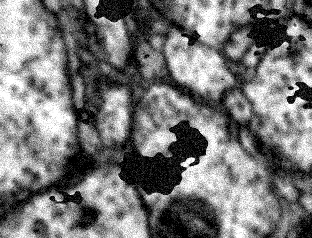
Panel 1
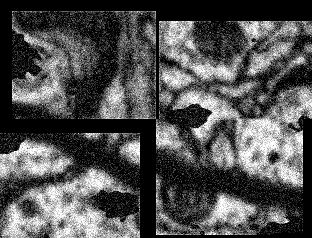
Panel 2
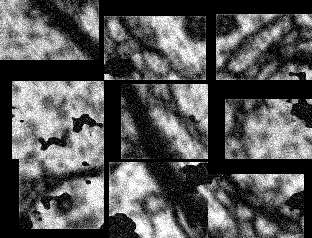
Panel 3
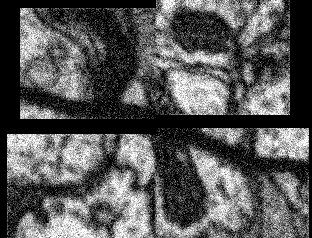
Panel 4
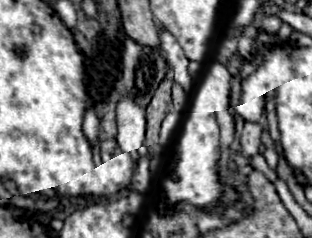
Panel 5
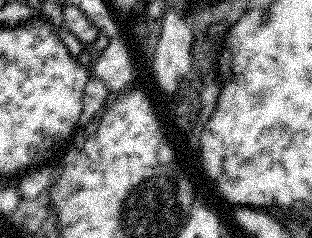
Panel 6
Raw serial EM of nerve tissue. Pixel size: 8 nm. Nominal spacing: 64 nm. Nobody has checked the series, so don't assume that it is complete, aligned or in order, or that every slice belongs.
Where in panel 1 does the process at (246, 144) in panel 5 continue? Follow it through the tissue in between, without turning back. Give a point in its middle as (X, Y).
(240, 109)

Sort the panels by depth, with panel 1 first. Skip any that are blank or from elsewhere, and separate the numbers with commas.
1, 6, 3, 2, 4, 5

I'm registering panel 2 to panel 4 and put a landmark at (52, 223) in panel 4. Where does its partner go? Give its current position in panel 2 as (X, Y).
(37, 213)

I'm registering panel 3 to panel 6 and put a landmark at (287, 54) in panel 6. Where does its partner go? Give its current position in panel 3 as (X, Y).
(20, 18)

